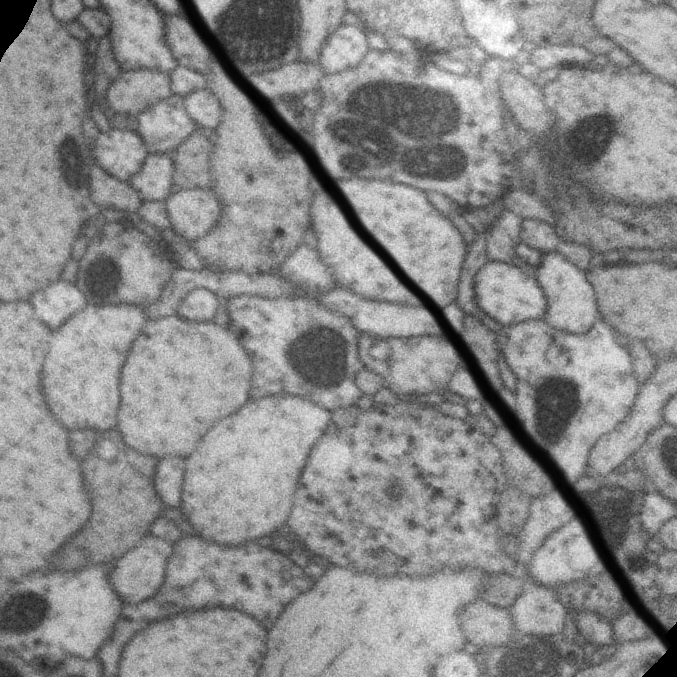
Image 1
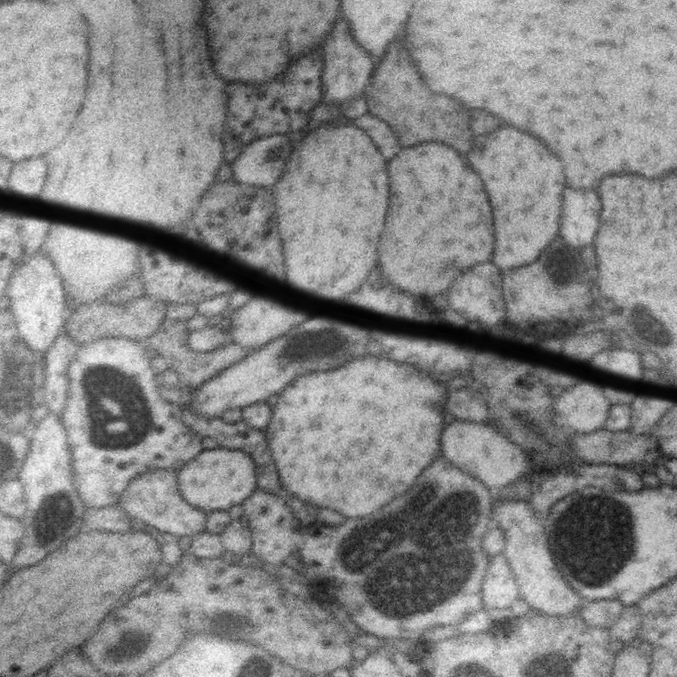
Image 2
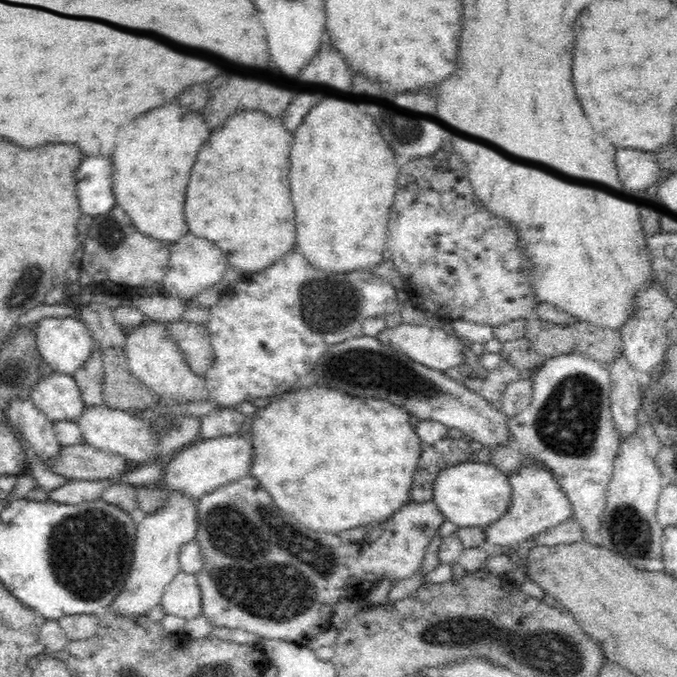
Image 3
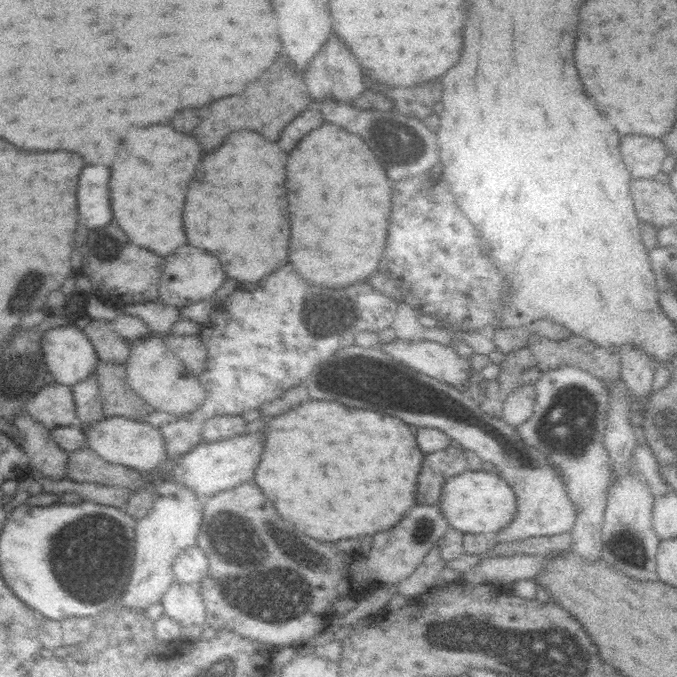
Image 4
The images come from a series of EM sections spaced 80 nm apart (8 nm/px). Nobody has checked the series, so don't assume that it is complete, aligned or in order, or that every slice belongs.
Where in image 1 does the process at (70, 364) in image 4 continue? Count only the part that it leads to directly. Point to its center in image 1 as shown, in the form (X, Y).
(122, 153)

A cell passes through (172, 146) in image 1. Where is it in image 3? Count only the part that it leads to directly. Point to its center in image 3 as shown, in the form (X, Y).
(57, 397)

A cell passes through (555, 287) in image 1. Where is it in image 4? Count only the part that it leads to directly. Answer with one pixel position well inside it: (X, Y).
(367, 379)

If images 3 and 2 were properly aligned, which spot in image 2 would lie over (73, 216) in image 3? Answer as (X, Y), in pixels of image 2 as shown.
(599, 253)

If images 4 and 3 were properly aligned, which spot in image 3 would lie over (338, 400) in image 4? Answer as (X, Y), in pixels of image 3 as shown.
(341, 392)

